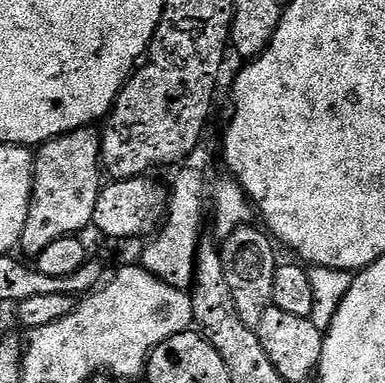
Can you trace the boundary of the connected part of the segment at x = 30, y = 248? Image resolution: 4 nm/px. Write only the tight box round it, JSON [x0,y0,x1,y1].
[19,126,105,256]

